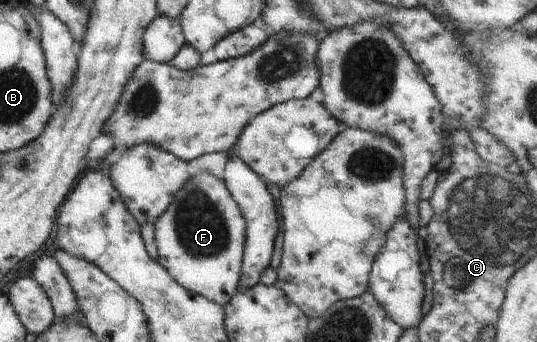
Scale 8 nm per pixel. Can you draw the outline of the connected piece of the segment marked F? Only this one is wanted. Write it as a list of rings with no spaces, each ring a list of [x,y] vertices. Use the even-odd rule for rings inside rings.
[[[210,173],[191,176],[154,223],[156,260],[190,292],[224,306],[238,292],[246,223],[225,182]]]

